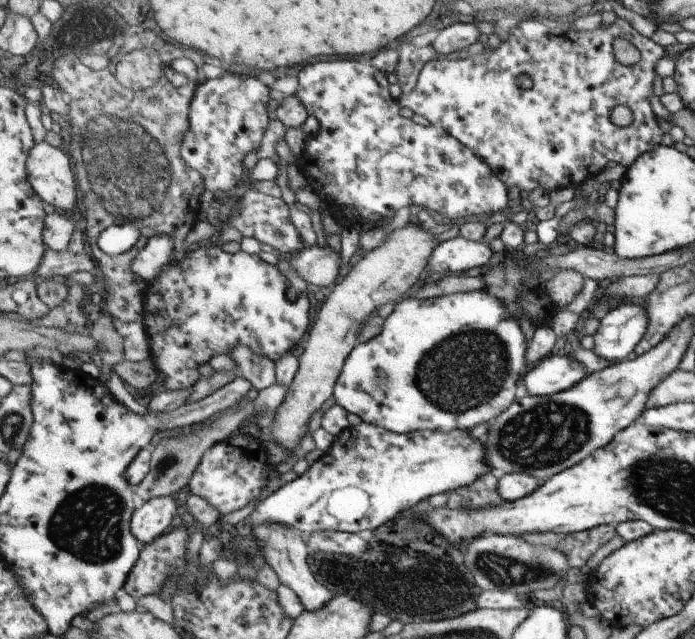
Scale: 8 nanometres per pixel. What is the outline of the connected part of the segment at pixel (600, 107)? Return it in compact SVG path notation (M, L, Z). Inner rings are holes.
M618 17L610 26L593 31L575 30L571 23L528 18L519 21L508 35L507 41L500 42L489 54L482 52L465 60L453 60L448 56L429 60L415 90L399 98L401 106L411 108L431 124L452 133L485 160L509 188L518 186L526 192L537 188L543 188L547 193L557 188L575 189L600 174L609 161L627 168L645 152L659 146L661 130L651 112L649 96L655 78L653 66L665 54L665 47L643 38ZM615 37L624 38L636 47L641 55L636 64L621 66L615 60ZM617 105L627 106L633 114L631 124L625 128L617 128L611 122L611 112Z

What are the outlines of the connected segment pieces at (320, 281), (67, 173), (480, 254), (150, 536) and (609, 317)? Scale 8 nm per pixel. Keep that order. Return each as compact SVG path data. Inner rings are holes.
M315 244L299 250L295 257L285 256L285 261L306 283L332 289L334 288L333 284L337 282L339 266L341 266L339 253L328 246L319 248Z
M44 141L36 144L26 163L29 183L38 196L55 210L65 210L66 213L71 213L73 208L77 208L77 170L73 156L69 156L69 153Z
M459 235L454 239L443 241L433 250L433 256L428 261L427 272L477 273L486 268L491 256L493 256L493 252L491 252L489 244L469 240Z
M170 497L149 499L132 517L132 532L143 546L153 543L165 535L173 524L179 508L177 502Z
M633 304L613 306L612 310L600 320L594 334L595 354L606 361L619 363L639 343L646 330L644 308Z

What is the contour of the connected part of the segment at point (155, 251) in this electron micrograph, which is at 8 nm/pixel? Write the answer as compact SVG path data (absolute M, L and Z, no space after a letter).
M161 234L147 244L132 265L134 273L148 282L147 290L143 292L143 322L154 364L165 378L165 390L193 387L202 378L197 366L202 362L209 364L217 354L229 352L235 344L246 345L275 363L290 353L290 349L309 330L309 298L301 294L297 300L289 300L289 280L276 265L263 262L257 254L243 251L229 254L222 246L215 245L188 252L185 259L175 265L172 264L172 258L175 258L175 242L167 234Z

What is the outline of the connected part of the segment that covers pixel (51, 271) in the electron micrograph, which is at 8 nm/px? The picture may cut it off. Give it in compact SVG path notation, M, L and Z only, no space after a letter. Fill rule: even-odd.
M48 249L35 279L57 279L67 277L74 272L86 271L91 274L97 274L99 266L91 256L91 253L84 249L79 253L73 254L68 251L53 251Z

